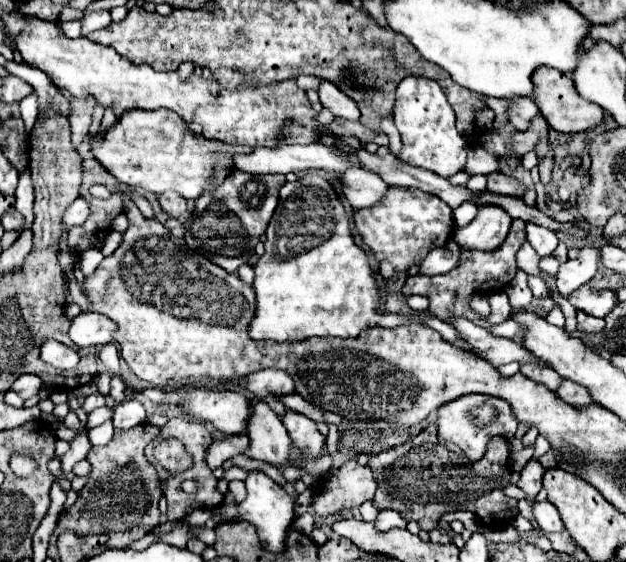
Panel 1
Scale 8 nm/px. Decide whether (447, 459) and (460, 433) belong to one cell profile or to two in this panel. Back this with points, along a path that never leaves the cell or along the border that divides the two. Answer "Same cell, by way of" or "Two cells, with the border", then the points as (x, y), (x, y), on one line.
Two cells, with the border (436, 423), (437, 436), (441, 440), (447, 441), (451, 446), (457, 445), (472, 463), (478, 462), (483, 458), (491, 438), (500, 436), (508, 440)

